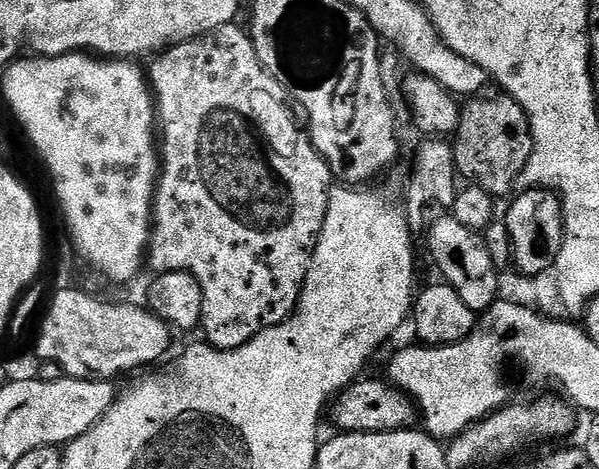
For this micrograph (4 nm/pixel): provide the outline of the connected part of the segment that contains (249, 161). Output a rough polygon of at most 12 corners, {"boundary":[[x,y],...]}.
{"boundary":[[240,24],[148,66],[147,250],[283,323],[335,178]]}

